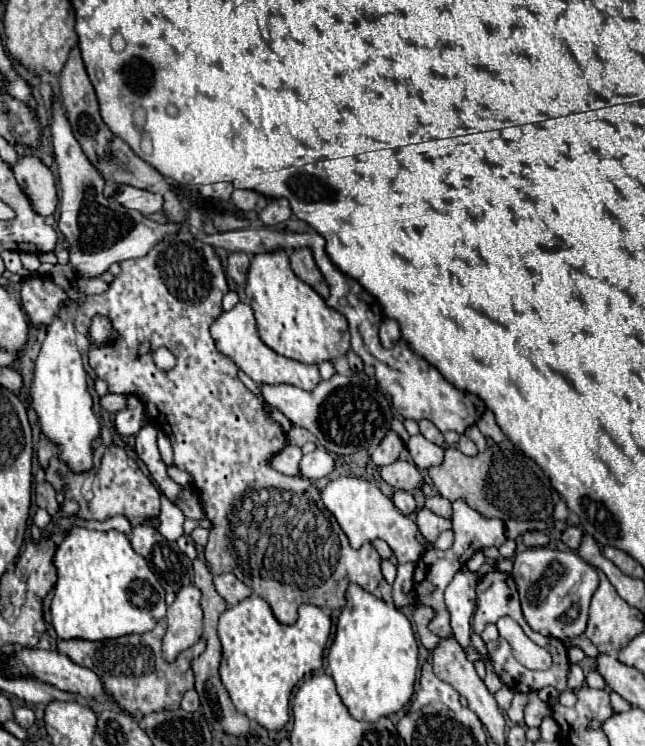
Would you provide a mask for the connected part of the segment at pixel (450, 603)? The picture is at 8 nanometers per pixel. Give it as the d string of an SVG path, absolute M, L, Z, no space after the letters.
M459 571L453 581L445 589L445 605L451 613L451 627L453 627L453 637L459 641L463 651L467 653L467 658L475 662L480 660L487 663L485 656L480 654L471 643L471 617L475 611L475 587L479 583L477 573L473 571Z

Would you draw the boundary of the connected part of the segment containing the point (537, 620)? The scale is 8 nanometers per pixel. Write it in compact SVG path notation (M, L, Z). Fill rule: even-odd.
M533 547L515 555L511 575L515 577L519 589L523 615L533 631L539 631L547 637L555 637L559 641L567 637L579 637L585 631L589 601L599 585L599 575L577 553L555 551L549 547Z

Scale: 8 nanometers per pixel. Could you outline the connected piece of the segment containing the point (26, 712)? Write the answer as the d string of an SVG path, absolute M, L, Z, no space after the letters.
M19 707L15 711L15 721L19 721L23 727L31 727L35 723L35 713L29 707Z

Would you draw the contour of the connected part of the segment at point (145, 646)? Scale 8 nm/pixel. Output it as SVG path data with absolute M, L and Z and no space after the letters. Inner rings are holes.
M157 621L153 631L147 631L143 635L123 635L117 639L107 641L59 641L59 651L67 655L77 665L83 665L97 673L97 677L103 681L105 693L109 693L127 713L131 713L135 719L141 719L149 713L159 713L167 709L179 709L181 699L185 691L193 689L195 685L195 673L191 669L191 663L195 657L199 657L205 649L205 639L201 639L191 649L185 649L177 655L173 663L169 663L161 653L161 641L167 631L167 621Z

